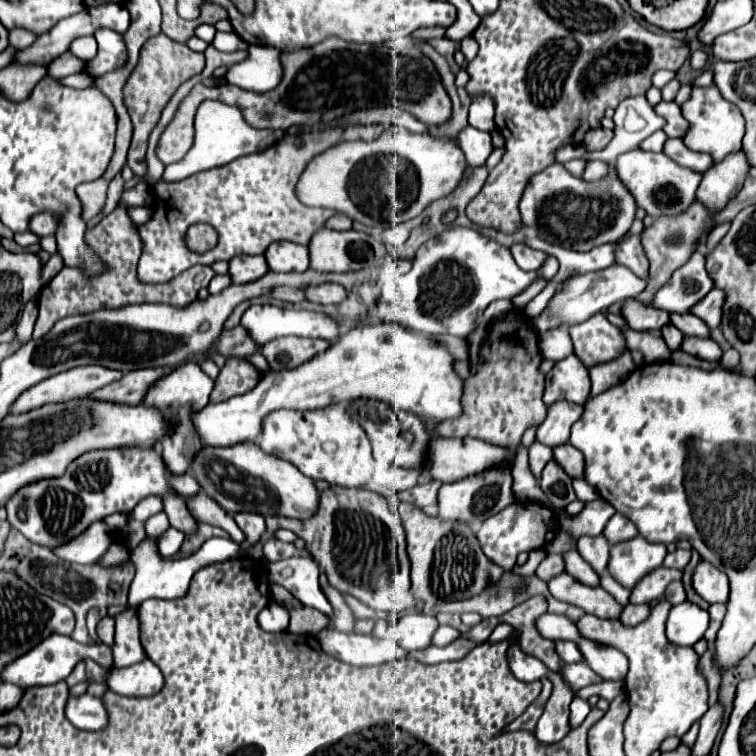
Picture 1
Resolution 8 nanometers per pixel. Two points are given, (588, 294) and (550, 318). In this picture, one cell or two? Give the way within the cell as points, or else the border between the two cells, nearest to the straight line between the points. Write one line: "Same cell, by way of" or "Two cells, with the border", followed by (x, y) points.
Same cell, by way of (571, 306)

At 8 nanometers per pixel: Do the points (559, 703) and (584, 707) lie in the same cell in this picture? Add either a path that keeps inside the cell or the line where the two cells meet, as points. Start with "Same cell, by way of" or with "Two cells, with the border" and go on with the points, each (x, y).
Two cells, with the border (572, 728), (569, 722), (569, 706), (571, 704), (571, 701), (574, 699), (574, 695)

